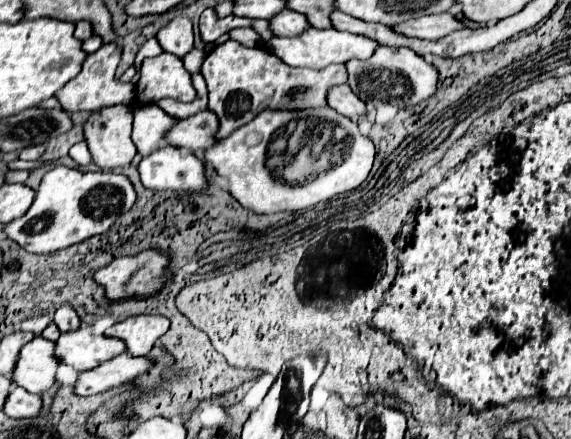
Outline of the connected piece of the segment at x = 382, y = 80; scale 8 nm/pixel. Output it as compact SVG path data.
M378 47L374 55L366 61L350 59L346 63L348 71L348 85L350 89L364 101L376 103L376 99L386 99L392 105L416 105L428 99L436 91L436 69L428 65L420 55L406 47Z

